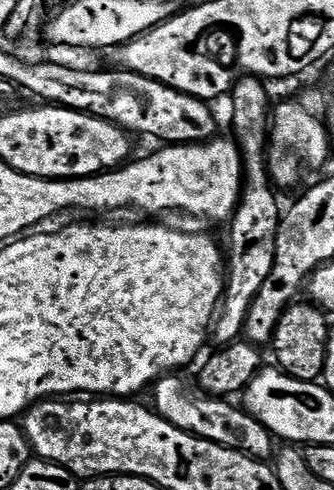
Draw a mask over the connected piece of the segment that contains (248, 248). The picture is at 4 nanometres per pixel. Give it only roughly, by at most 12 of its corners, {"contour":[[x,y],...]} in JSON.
{"contour":[[234,82],[241,201],[229,230],[227,282],[211,328],[242,338],[247,309],[275,265],[283,207],[267,148],[268,86]]}

